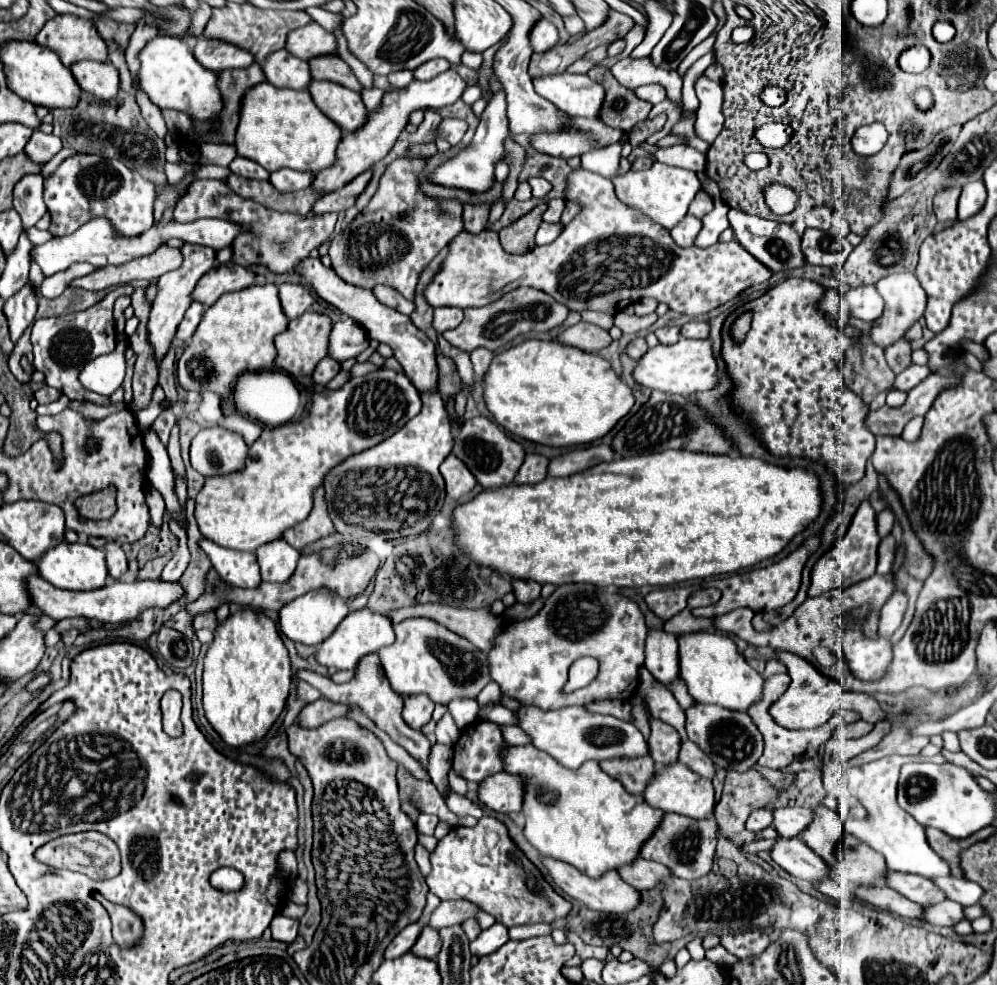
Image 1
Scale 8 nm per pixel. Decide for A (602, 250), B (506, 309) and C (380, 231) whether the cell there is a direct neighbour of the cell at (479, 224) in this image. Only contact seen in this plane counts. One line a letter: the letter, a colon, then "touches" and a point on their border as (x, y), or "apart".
A: touches (477, 232)
B: apart
C: touches (463, 218)

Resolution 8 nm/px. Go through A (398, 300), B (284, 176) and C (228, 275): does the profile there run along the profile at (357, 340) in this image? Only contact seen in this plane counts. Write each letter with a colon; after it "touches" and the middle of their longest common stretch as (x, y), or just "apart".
A: apart
B: apart
C: apart

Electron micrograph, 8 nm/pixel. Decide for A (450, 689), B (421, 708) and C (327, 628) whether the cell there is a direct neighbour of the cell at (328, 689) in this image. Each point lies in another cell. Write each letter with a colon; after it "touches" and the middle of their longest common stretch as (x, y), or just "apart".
A: touches (386, 677)
B: touches (405, 720)
C: apart

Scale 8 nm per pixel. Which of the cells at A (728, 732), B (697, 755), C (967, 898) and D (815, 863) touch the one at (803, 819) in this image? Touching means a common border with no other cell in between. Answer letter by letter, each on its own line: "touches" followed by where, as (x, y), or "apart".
A: apart
B: apart
C: apart
D: touches (791, 837)

